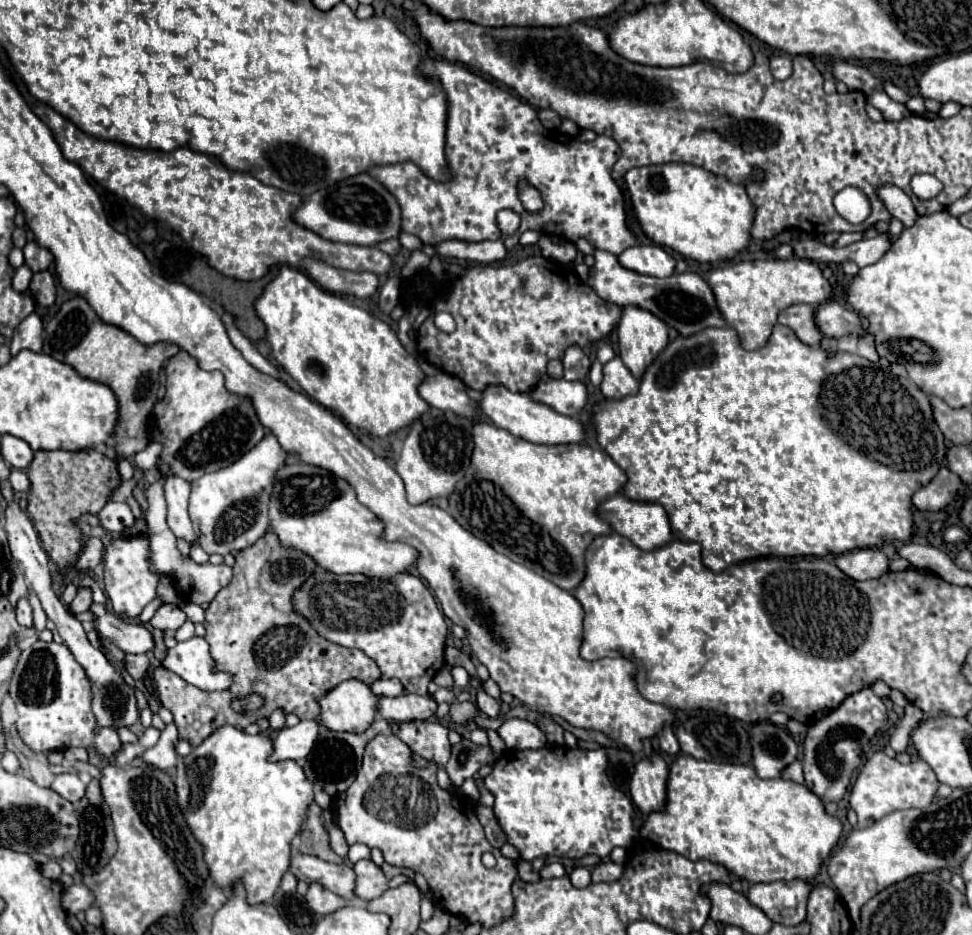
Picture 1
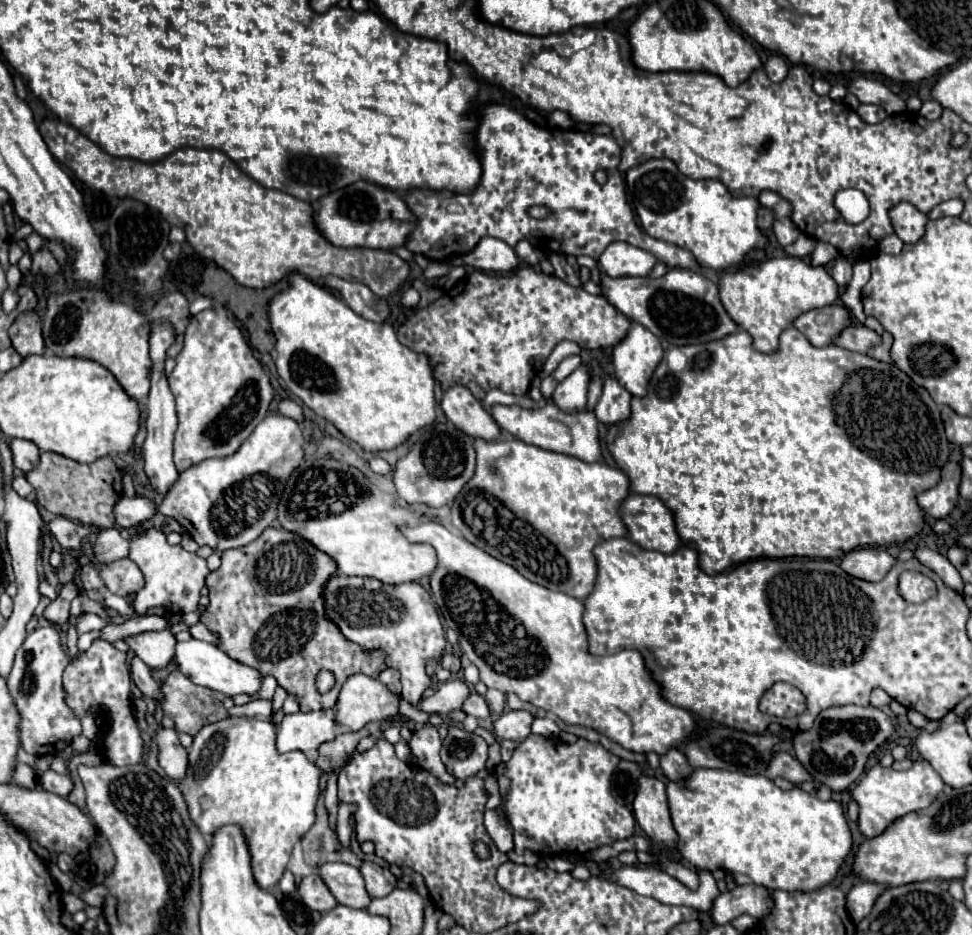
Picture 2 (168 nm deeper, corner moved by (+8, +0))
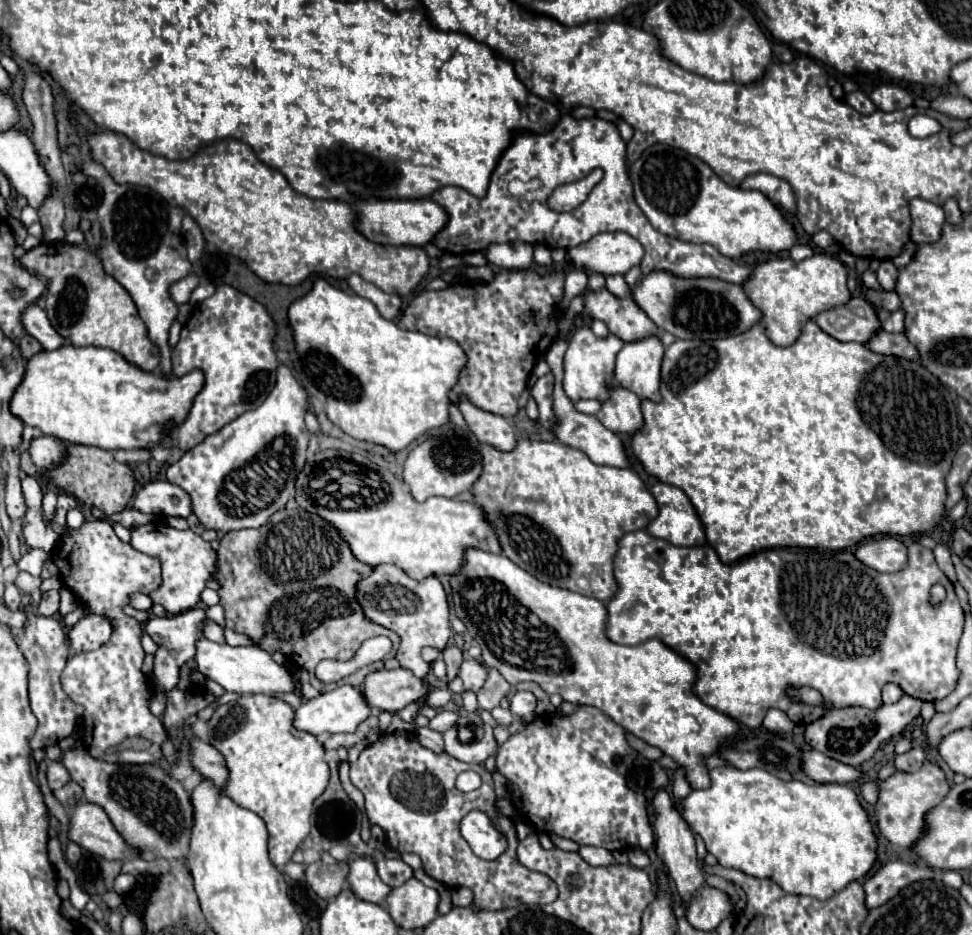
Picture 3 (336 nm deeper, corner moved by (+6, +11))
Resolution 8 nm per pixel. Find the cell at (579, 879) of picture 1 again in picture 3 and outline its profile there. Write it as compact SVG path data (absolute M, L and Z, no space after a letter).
M582 846L578 850L578 854L592 866L610 866L614 864L614 856L610 850L604 848L596 848L596 846Z

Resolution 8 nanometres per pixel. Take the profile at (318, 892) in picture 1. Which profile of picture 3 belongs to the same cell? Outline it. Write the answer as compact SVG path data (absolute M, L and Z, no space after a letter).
M322 852L320 860L306 868L306 882L324 900L334 898L346 886L348 862L334 860L328 852Z

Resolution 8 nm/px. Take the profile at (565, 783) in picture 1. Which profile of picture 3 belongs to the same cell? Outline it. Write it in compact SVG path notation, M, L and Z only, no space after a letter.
M578 706L570 716L536 718L518 734L512 734L496 750L498 772L508 780L512 801L538 832L554 832L580 846L602 846L606 850L654 846L654 830L648 820L648 802L626 786L626 772L638 752L628 744L626 730L594 706Z

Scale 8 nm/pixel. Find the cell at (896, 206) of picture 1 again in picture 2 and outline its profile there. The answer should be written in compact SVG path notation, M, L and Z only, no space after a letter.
M906 201L890 209L890 219L892 219L894 233L906 243L916 243L924 235L924 227L928 223L928 215L920 213L914 205Z

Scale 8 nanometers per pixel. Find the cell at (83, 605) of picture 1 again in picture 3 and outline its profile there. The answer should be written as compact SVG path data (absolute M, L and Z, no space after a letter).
M48 590L48 592L42 594L38 612L40 612L42 616L56 616L56 614L58 614L58 602L60 602L58 590Z

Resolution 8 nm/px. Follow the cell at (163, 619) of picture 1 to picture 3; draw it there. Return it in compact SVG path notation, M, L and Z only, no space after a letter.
M86 614L76 626L70 628L68 632L68 644L70 652L88 652L100 648L112 634L112 624L104 616L96 614Z

